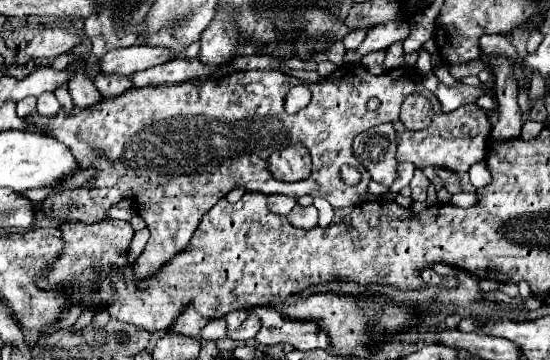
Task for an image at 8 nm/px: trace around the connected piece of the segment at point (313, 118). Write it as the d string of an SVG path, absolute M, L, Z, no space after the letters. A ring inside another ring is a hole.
M343 64L333 74L321 78L319 82L307 84L311 88L311 102L299 110L297 114L285 112L285 96L291 86L301 84L301 80L287 76L277 70L249 70L245 72L234 72L229 78L207 78L201 82L179 82L179 84L161 84L161 86L143 86L143 88L129 88L125 94L119 94L109 100L97 102L97 106L89 106L87 110L79 110L77 106L71 112L65 112L63 108L55 116L41 116L37 110L33 110L29 116L25 116L27 122L31 122L37 132L59 138L71 152L75 152L75 138L85 142L89 150L89 158L93 162L89 166L95 168L93 180L89 180L85 186L79 188L63 188L63 180L55 186L65 190L67 194L53 194L47 196L43 202L39 202L41 212L49 218L57 220L59 224L65 222L83 222L93 224L107 220L107 212L111 206L119 204L123 198L131 198L137 204L139 216L147 222L147 228L151 232L151 238L143 250L143 254L137 258L135 274L139 278L145 278L149 274L155 274L167 260L171 260L175 254L183 252L187 242L191 240L197 224L201 222L203 214L215 206L219 198L223 198L233 188L245 188L247 192L261 192L261 194L285 194L291 198L299 196L323 196L329 200L335 208L347 208L357 206L363 196L369 192L367 184L371 182L371 176L367 174L365 166L359 164L353 158L351 142L353 138L363 132L365 128L373 128L385 122L391 122L397 134L397 160L399 162L411 162L417 168L435 166L435 168L447 168L453 172L467 172L475 162L479 162L485 156L485 142L491 132L491 122L487 118L487 112L479 108L477 104L465 104L453 112L443 112L437 98L425 90L423 78L417 72L417 68L401 66L395 68L383 76L371 76L363 66L355 64ZM409 94L423 94L427 100L431 100L435 108L435 116L429 128L425 130L407 130L405 124L399 120L399 108ZM377 96L381 100L379 110L369 112L367 110L367 98ZM291 144L305 144L313 158L313 170L311 176L303 182L279 182L275 180L267 170L265 162L275 150L287 148ZM343 164L355 166L361 172L361 182L357 186L347 186L341 182L339 168Z

